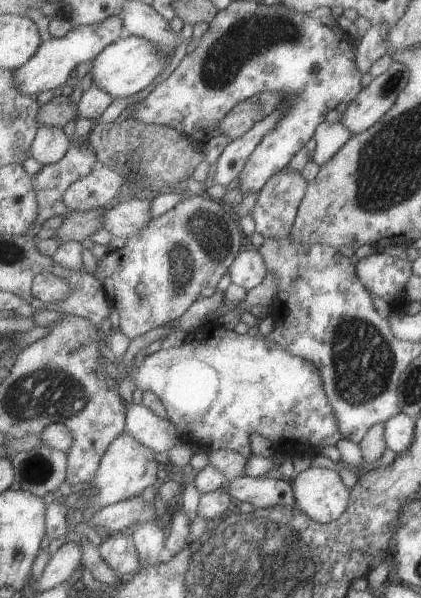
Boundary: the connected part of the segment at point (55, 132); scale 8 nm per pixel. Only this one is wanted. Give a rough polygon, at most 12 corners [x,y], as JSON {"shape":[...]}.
{"shape":[[41,126],[32,145],[43,166],[66,156],[72,143],[61,126]]}

